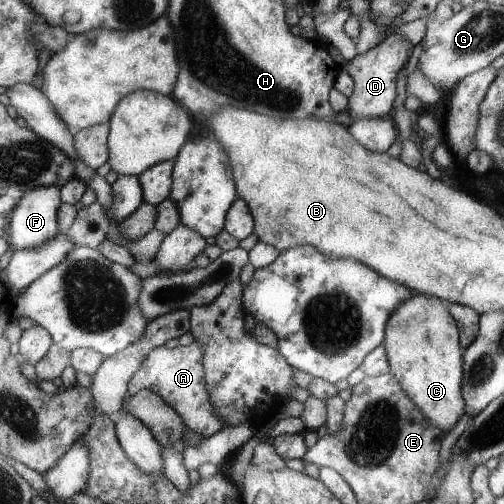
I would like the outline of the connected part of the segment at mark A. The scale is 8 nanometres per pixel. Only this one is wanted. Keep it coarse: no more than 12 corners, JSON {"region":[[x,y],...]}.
{"region":[[201,346],[155,348],[127,386],[148,389],[205,439],[224,422]]}

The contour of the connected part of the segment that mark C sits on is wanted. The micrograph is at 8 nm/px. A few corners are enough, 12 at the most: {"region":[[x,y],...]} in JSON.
{"region":[[416,293],[386,323],[391,373],[436,427],[464,416],[448,303]]}

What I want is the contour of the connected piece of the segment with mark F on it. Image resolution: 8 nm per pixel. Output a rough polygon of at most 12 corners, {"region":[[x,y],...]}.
{"region":[[58,185],[17,200],[6,224],[9,248],[56,239]]}

